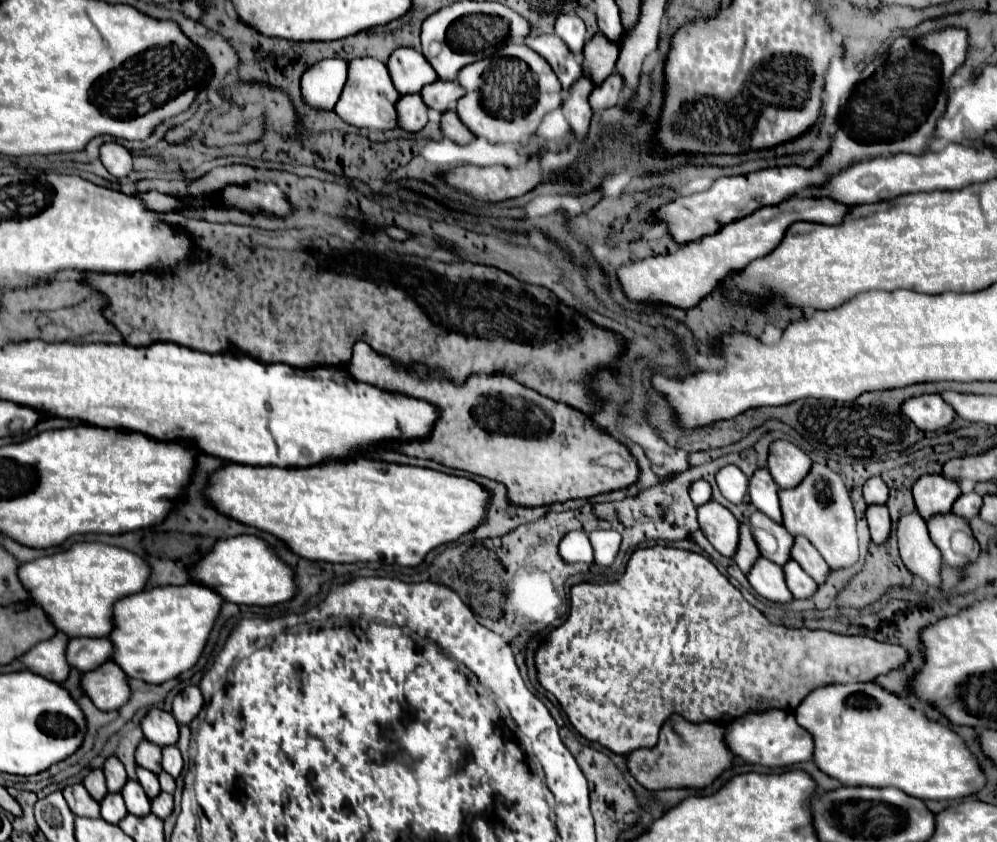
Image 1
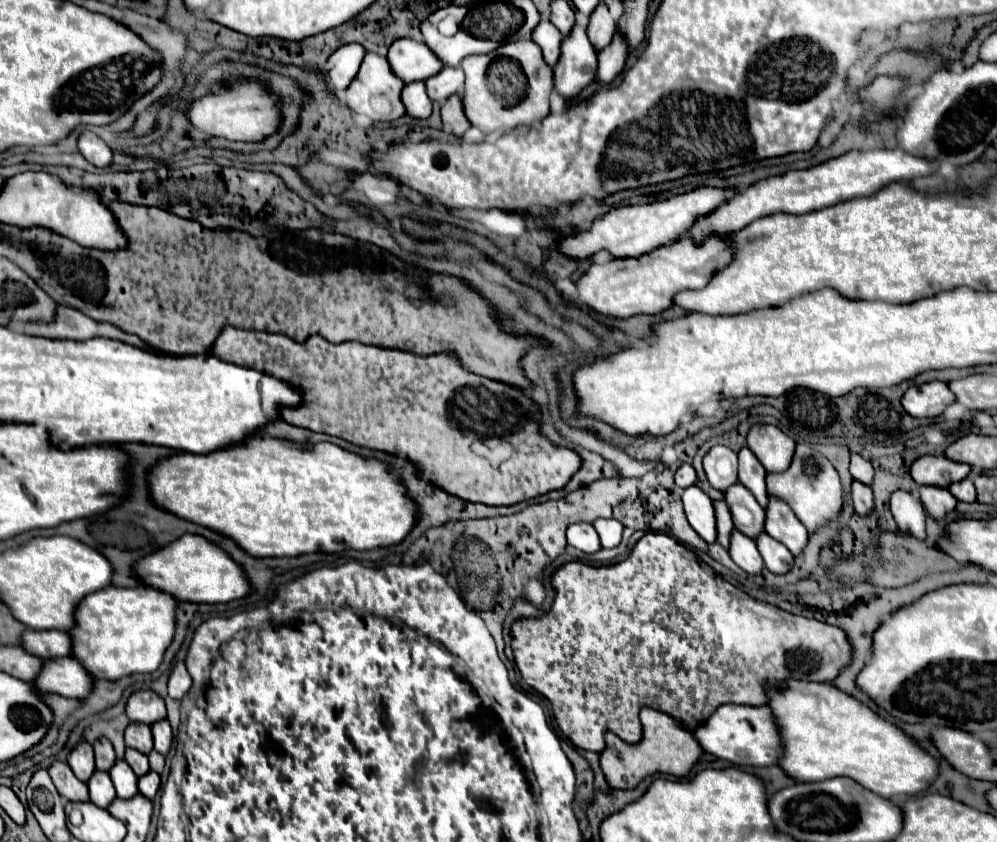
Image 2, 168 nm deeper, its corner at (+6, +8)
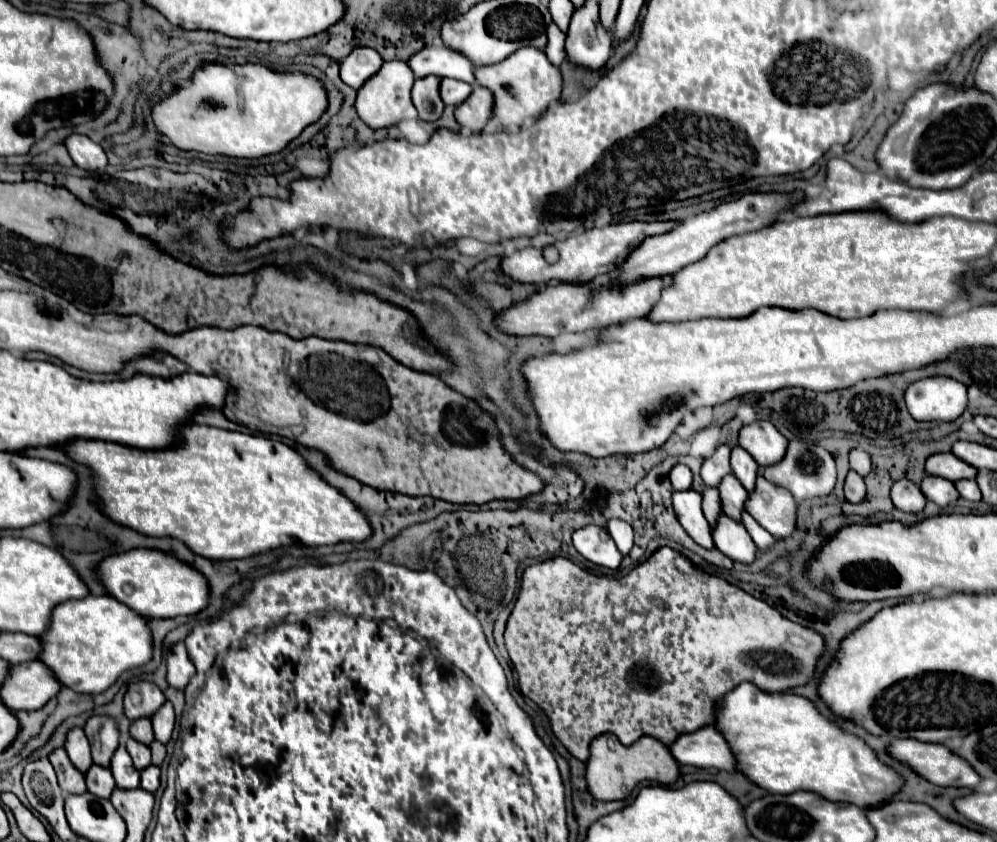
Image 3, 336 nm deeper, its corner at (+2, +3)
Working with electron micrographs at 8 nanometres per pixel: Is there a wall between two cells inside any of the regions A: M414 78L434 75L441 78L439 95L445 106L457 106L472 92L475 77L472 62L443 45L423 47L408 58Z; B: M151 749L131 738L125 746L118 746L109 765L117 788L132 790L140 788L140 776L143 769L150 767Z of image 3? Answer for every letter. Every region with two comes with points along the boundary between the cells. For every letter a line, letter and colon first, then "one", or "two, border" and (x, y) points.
A: two, border (441, 78), (456, 78), (472, 84)
B: two, border (125, 745), (133, 766), (140, 772)

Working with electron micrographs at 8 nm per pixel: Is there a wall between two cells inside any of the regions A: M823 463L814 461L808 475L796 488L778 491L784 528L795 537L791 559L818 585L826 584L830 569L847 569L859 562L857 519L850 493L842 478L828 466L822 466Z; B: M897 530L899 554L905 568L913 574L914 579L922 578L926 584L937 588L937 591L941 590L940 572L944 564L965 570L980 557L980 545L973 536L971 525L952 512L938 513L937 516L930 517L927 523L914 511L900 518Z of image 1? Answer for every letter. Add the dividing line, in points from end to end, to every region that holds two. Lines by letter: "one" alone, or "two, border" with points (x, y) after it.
A: two, border (795, 537), (802, 535), (831, 568)
B: two, border (927, 523), (928, 535), (939, 550), (944, 563)

